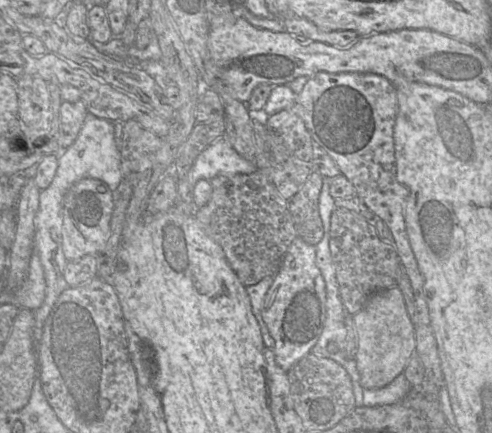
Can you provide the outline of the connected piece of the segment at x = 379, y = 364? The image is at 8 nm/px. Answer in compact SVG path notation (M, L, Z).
M392 287L372 294L364 307L352 315L352 318L358 335L355 362L362 387L383 388L403 374L406 365L415 354L415 330L402 291Z

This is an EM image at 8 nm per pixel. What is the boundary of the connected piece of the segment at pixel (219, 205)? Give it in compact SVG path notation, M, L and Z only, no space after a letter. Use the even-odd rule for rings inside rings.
M256 168L251 174L219 175L210 182L211 198L195 212L195 218L207 235L221 246L230 267L245 287L255 285L267 276L274 277L297 233L288 209L288 200L278 192L270 178L270 170Z

